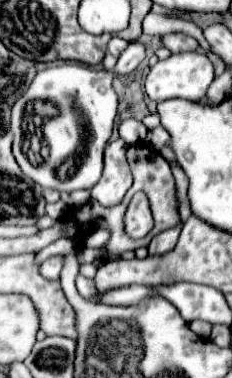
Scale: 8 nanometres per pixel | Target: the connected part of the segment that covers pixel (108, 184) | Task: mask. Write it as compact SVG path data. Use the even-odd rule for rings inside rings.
M114 139L104 149L104 173L92 187L92 197L104 207L118 205L132 185L132 173L126 161L126 147L128 145L122 139Z

